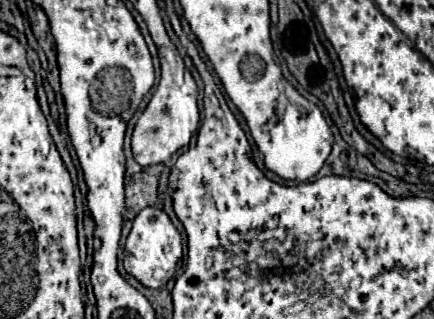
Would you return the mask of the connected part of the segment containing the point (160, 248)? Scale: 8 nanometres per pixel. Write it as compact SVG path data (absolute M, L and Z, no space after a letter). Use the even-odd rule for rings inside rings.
M144 208L132 224L132 230L124 246L124 268L146 288L162 288L178 270L178 260L182 258L182 238L180 232L170 222L168 214L160 208Z

